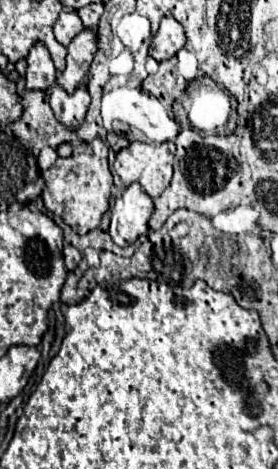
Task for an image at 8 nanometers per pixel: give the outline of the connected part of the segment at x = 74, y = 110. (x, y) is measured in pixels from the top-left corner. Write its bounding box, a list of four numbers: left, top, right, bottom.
[50,83,90,131]

